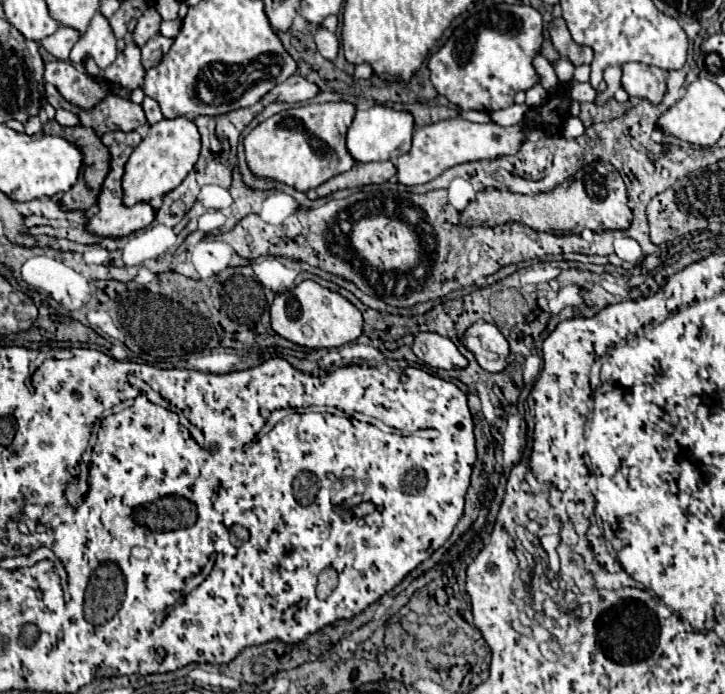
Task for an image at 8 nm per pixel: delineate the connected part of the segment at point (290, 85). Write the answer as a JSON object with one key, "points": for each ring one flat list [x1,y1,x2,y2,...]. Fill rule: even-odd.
{"points":[[292,75,284,83,276,85,274,93,278,95,278,101,302,103,302,101,308,101,308,99,316,97,320,93,320,87,316,83,312,83,312,81,308,81,302,75]]}

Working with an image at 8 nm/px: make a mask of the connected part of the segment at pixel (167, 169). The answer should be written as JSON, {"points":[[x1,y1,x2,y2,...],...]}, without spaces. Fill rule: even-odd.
{"points":[[188,117,162,119,156,125,150,125,146,139,134,149,124,167,122,177,124,205,130,207,138,201,152,201,154,197,170,193,192,171,192,167,198,161,198,155,200,155,200,133,196,123,190,121]]}

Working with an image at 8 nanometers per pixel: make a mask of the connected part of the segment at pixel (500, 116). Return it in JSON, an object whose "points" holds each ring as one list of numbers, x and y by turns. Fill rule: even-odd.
{"points":[[510,105,506,109,498,109,498,111,492,111,490,117,496,125,502,125,502,127,508,127,508,125,516,125,524,113,528,111,528,105]]}

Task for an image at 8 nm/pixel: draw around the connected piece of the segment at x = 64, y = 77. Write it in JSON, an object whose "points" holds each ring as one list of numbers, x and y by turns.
{"points":[[54,59,44,63,44,79,52,83,66,101,84,111,94,109,106,95,114,93,114,83,104,79,104,75,92,77,80,73,70,61]]}

